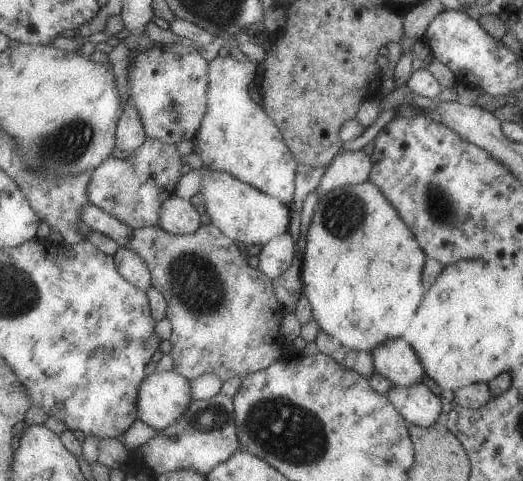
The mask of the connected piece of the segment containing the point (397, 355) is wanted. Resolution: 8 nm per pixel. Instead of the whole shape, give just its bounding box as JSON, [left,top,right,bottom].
[372,338,424,388]

